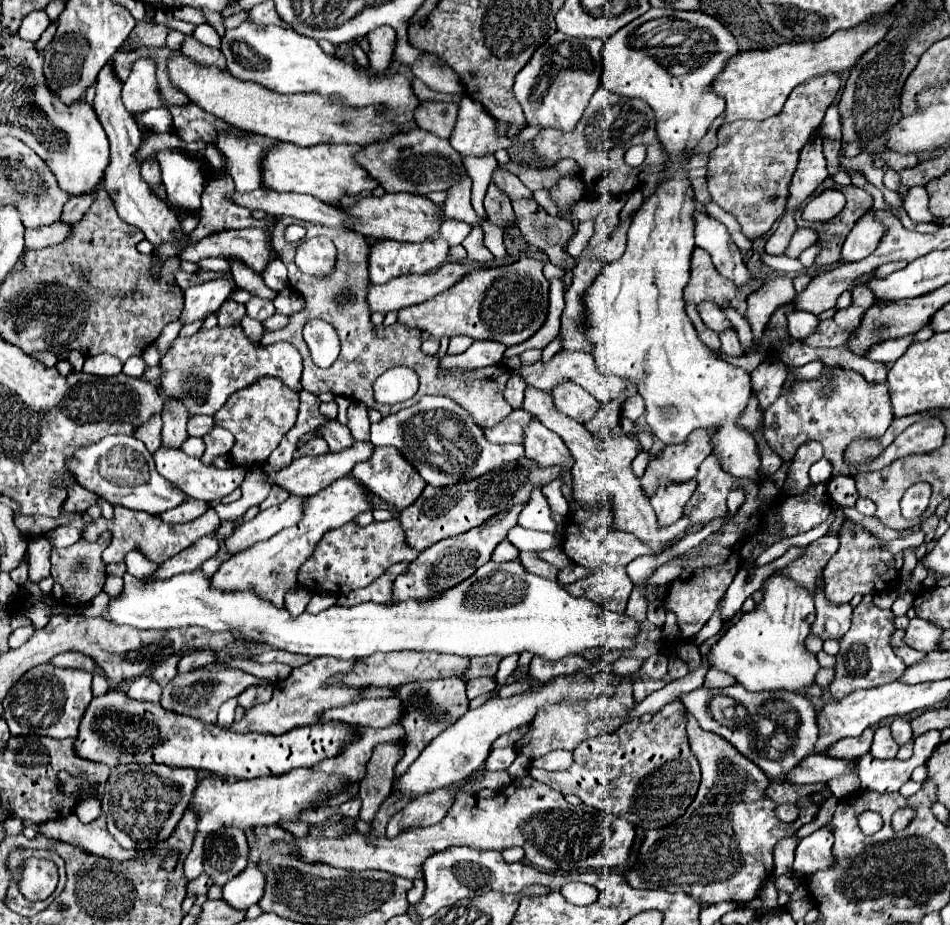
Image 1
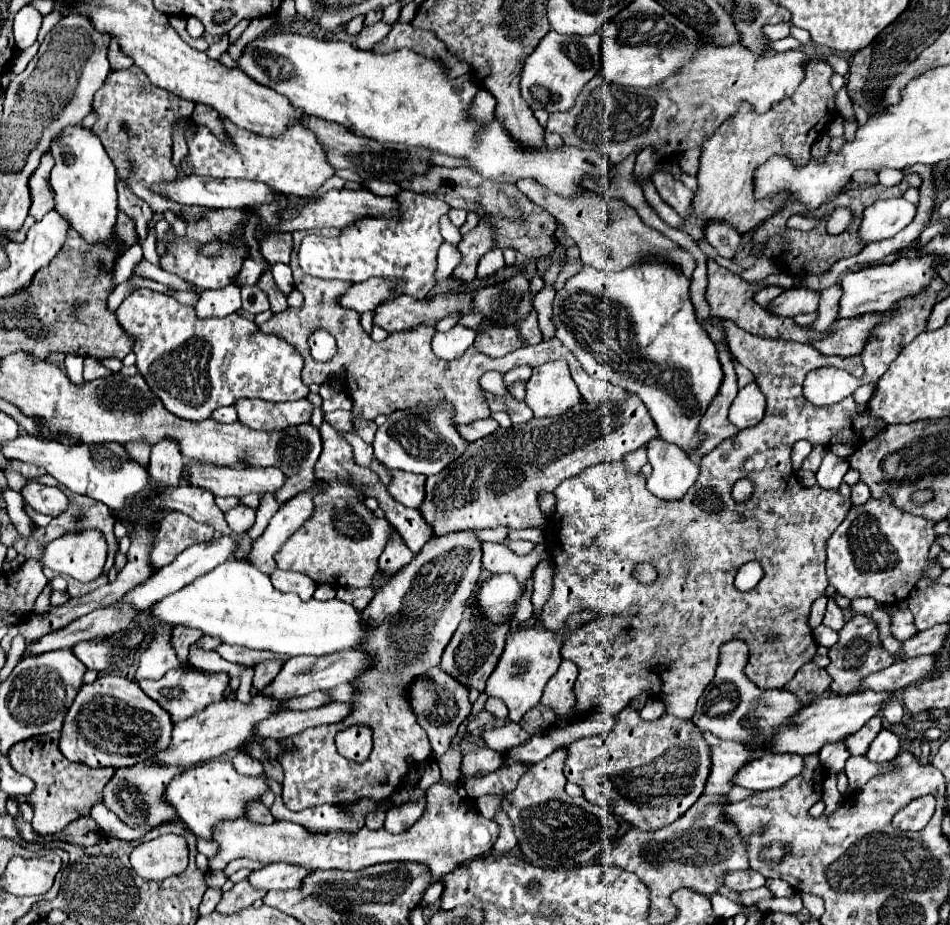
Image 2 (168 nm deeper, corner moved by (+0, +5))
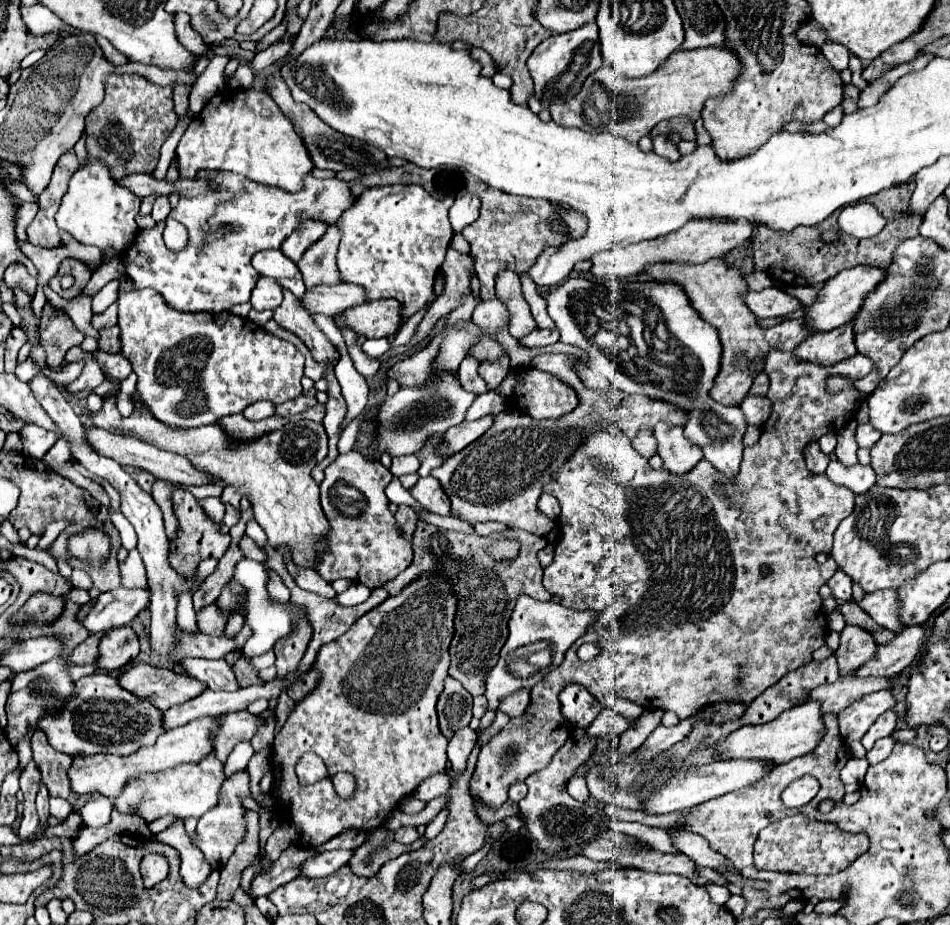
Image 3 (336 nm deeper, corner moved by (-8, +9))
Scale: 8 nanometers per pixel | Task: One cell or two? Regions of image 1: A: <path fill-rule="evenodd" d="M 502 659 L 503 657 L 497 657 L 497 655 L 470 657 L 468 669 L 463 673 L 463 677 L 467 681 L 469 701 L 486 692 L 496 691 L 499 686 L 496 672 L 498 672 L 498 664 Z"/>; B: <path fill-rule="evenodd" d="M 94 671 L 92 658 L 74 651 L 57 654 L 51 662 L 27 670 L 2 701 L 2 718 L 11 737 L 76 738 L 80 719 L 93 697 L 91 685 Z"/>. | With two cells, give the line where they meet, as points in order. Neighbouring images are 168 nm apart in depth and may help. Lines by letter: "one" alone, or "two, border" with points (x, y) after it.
A: two, border (467, 681), (480, 676), (496, 681)
B: two, border (51, 662), (59, 667), (79, 668), (92, 673)

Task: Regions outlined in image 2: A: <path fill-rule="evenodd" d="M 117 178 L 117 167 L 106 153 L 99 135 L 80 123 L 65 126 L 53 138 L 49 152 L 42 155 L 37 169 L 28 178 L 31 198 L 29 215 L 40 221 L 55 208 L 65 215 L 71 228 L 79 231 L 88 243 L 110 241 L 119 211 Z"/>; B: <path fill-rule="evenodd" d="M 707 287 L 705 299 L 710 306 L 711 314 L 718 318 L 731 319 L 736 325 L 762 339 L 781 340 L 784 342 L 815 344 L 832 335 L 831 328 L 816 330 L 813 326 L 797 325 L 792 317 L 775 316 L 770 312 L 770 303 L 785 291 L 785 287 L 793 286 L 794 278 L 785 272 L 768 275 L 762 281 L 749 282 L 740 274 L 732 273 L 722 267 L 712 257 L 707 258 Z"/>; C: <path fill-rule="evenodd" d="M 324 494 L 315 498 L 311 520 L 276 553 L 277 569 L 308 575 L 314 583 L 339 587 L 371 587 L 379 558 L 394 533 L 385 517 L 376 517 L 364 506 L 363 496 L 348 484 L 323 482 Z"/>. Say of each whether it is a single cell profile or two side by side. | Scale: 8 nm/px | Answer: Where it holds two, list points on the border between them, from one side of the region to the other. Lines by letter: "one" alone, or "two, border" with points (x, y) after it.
A: two, border (49, 152), (48, 154), (54, 163), (50, 169), (48, 183), (54, 194), (55, 207)
B: two, border (784, 287), (770, 283), (754, 296), (754, 299), (769, 312)
C: one

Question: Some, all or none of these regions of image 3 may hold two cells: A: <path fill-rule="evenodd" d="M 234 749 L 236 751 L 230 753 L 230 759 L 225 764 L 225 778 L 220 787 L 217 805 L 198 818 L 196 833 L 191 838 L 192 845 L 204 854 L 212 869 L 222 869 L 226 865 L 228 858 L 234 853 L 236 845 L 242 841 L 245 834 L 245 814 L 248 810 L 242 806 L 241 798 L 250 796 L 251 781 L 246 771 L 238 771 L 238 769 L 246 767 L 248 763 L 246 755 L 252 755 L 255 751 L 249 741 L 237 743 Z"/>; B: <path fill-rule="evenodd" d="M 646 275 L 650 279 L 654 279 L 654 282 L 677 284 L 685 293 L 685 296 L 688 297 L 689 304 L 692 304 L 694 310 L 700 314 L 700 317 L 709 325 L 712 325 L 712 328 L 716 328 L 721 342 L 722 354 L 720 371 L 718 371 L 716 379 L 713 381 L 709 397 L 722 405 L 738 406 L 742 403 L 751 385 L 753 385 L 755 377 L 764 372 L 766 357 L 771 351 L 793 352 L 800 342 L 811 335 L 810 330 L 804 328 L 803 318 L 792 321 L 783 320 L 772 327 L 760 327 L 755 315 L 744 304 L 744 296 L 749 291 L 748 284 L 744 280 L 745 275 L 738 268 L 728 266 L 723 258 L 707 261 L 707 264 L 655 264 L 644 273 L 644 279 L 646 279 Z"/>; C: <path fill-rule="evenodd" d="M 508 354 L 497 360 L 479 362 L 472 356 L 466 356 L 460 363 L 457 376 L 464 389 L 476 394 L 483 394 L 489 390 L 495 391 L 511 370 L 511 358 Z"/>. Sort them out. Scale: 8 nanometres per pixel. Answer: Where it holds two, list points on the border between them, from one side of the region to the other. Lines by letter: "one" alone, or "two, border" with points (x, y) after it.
A: one
B: one
C: two, border (479, 362), (477, 373), (484, 381), (488, 390)

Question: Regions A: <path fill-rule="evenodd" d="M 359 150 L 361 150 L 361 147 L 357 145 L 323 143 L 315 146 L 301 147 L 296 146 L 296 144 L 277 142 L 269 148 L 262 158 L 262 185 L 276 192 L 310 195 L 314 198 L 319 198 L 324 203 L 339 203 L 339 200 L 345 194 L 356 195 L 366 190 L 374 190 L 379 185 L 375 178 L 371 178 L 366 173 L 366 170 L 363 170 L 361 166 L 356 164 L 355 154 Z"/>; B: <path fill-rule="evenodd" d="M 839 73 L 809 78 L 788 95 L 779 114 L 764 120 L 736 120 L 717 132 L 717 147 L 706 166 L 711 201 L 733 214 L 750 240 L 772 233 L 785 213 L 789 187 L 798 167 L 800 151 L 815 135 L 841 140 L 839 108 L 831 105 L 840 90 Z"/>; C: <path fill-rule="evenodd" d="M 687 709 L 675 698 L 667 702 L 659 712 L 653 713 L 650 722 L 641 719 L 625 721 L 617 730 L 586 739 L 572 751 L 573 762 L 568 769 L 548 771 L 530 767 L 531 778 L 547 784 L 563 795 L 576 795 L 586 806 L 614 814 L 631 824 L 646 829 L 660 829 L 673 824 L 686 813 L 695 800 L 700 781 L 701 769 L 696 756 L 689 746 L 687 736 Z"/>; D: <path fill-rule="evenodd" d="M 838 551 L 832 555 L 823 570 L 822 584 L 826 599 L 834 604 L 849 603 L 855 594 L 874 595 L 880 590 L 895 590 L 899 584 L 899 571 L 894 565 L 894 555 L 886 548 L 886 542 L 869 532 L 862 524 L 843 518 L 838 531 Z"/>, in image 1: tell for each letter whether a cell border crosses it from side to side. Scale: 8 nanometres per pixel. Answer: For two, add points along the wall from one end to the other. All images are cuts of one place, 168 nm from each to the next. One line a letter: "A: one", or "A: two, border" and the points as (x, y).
A: one
B: two, border (830, 104), (826, 108), (821, 123), (817, 128), (818, 133)
C: one
D: one

